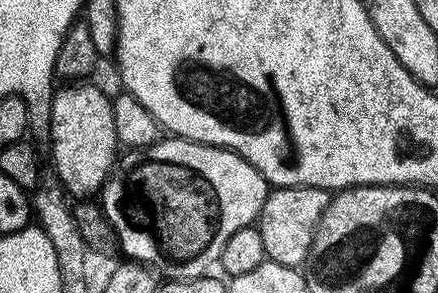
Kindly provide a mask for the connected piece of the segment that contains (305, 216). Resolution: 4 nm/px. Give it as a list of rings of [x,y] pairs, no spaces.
[[[310,185],[274,188],[263,203],[263,211],[259,218],[266,258],[280,265],[304,266],[309,249],[313,246],[313,236],[317,234],[317,225],[321,221],[321,216],[325,214],[330,200],[330,190]]]

